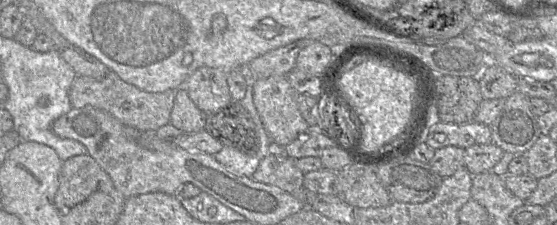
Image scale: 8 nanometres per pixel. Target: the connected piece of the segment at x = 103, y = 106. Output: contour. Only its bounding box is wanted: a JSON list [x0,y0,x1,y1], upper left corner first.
[69,71,175,132]

